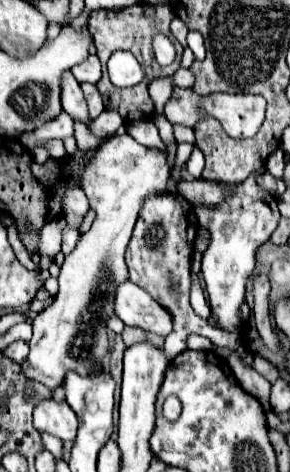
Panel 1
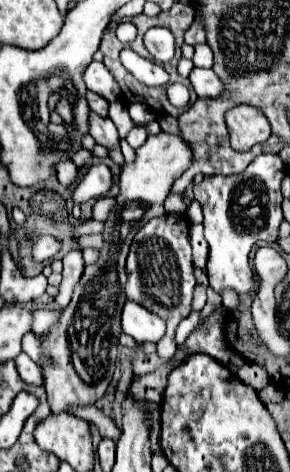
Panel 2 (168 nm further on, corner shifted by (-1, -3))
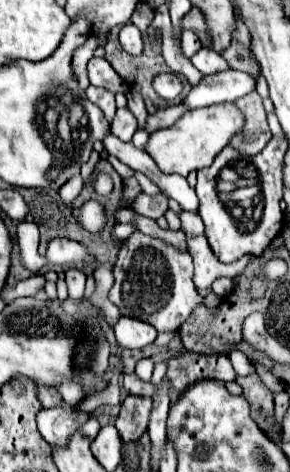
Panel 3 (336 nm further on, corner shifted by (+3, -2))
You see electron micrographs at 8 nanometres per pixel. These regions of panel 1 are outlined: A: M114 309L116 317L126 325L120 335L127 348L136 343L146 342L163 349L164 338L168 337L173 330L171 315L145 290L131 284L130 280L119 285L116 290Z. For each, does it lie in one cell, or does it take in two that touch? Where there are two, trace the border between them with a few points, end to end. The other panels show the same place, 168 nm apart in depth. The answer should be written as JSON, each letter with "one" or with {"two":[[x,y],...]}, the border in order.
{"A":{"two":[[126,326],[134,326],[150,334],[160,335],[163,338]]}}

